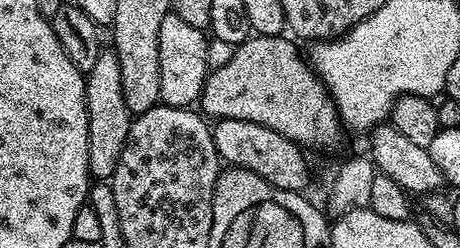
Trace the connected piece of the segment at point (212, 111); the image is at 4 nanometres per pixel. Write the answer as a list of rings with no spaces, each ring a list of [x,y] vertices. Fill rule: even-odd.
[[[280,35],[278,37],[257,37],[250,36],[246,41],[242,41],[241,44],[234,46],[230,50],[231,53],[227,57],[227,62],[224,65],[219,65],[210,70],[207,75],[207,82],[203,84],[203,96],[201,98],[201,106],[203,105],[202,112],[211,119],[245,119],[249,123],[261,123],[265,127],[269,127],[273,131],[277,131],[281,135],[285,135],[285,139],[294,141],[296,145],[300,147],[306,147],[311,149],[335,149],[343,141],[343,132],[345,132],[345,126],[343,124],[343,118],[339,116],[339,108],[335,106],[335,100],[331,98],[331,92],[323,86],[323,82],[319,80],[314,68],[299,54],[299,49],[291,41],[286,41],[286,36]]]

